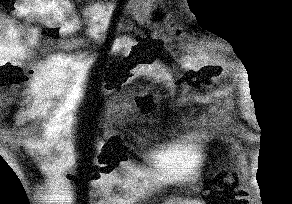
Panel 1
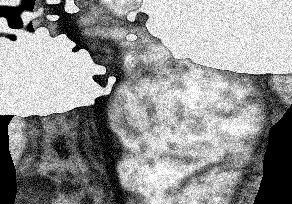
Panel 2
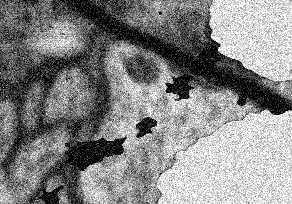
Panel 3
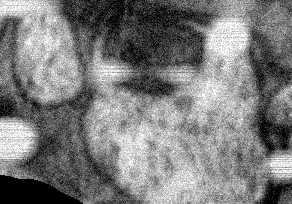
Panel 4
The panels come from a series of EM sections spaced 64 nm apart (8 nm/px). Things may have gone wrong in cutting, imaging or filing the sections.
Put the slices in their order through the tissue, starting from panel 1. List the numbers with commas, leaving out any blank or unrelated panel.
1, 2, 3, 4

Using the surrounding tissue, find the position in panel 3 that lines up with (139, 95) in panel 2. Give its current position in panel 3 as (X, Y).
(194, 106)

